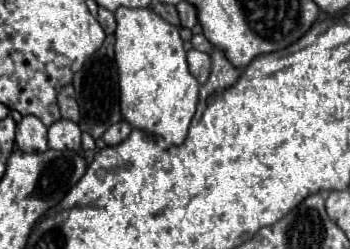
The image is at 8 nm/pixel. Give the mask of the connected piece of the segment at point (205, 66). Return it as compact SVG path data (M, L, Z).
M193 48L187 52L187 64L189 64L189 72L197 78L197 82L205 84L211 72L211 56Z

